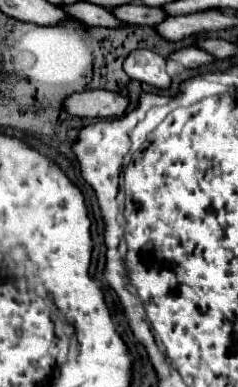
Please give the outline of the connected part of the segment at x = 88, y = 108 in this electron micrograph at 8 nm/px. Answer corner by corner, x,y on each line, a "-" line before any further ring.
95,89
69,95
63,101
63,109
75,117
119,117
125,113
127,103
125,95

